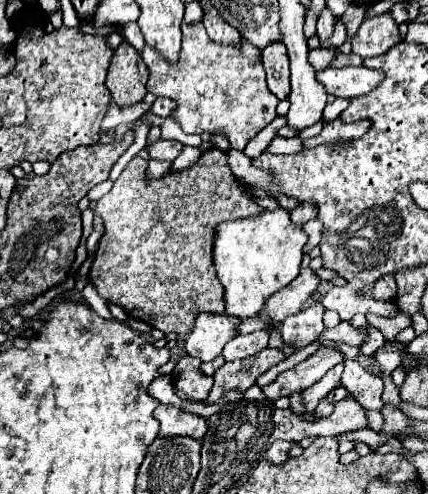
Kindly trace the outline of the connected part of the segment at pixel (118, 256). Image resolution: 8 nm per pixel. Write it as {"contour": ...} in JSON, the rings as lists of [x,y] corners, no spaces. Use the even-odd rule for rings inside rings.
{"contour":[[[211,148],[203,152],[193,166],[179,172],[167,172],[161,178],[146,178],[147,167],[147,160],[135,156],[119,180],[115,180],[113,188],[97,202],[97,214],[105,222],[105,234],[95,252],[89,280],[95,284],[101,298],[121,306],[131,318],[143,320],[165,334],[187,334],[197,314],[225,312],[223,286],[215,274],[211,252],[215,226],[225,220],[257,216],[263,208],[255,204],[245,186],[237,184],[223,150]]]}

